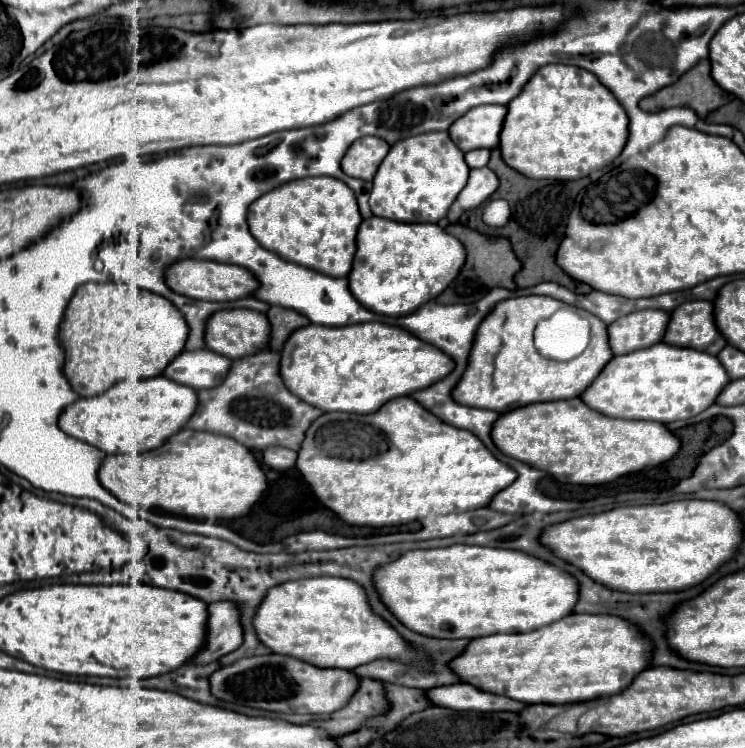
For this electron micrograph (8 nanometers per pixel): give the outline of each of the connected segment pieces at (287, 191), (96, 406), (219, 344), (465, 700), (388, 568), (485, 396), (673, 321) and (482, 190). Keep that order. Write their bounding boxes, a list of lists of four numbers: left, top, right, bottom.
[[248,176,362,276],[58,376,198,458],[204,308,270,360],[426,684,526,712],[372,544,576,638],[452,296,614,412],[662,300,726,356],[448,168,498,222]]

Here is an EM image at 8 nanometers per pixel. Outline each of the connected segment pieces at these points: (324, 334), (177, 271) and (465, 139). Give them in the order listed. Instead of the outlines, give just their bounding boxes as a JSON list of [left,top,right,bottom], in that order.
[[280,322,454,414],[164,258,258,302],[450,106,506,152]]

